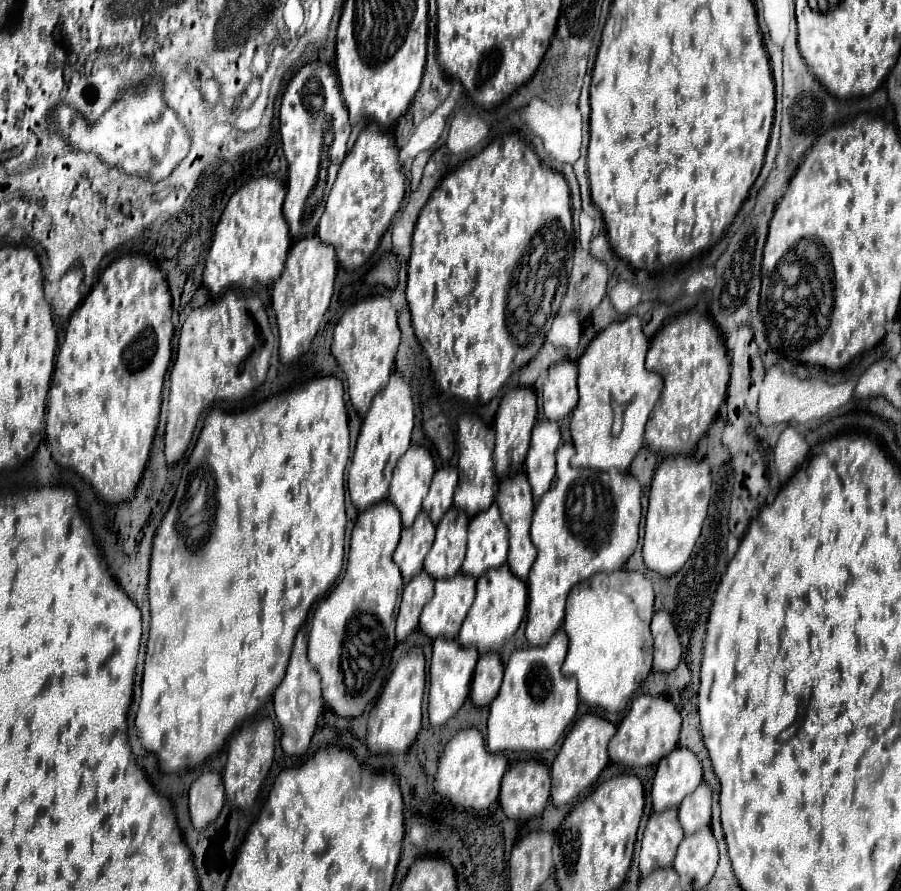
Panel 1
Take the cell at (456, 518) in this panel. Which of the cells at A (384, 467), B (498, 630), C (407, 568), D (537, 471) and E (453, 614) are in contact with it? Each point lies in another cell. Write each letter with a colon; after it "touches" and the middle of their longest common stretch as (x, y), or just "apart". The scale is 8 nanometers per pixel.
A: apart
B: apart
C: touches (430, 547)
D: apart
E: touches (448, 577)

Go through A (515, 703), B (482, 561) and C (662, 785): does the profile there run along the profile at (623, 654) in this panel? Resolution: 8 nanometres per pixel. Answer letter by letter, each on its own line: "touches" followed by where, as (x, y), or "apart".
A: touches (563, 664)
B: apart
C: apart

